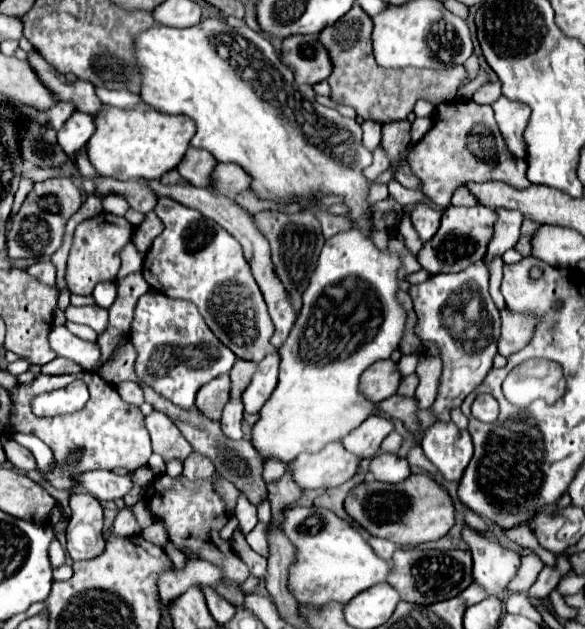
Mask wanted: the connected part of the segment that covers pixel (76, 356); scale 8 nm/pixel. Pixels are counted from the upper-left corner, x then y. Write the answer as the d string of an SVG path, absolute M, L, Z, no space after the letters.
M54 326L52 328L50 346L58 356L80 364L84 370L96 370L96 364L100 358L98 346L80 340L66 326Z

